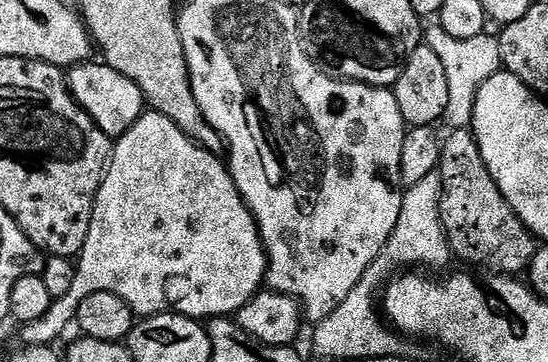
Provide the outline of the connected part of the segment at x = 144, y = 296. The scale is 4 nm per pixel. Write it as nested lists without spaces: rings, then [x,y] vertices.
[[[146,112],[121,138],[115,139],[108,170],[104,174],[104,182],[100,185],[100,191],[94,204],[94,212],[90,220],[90,232],[86,236],[86,244],[76,262],[74,285],[70,287],[70,292],[66,292],[66,296],[53,301],[50,312],[46,312],[46,316],[42,316],[42,320],[29,322],[21,329],[24,330],[20,334],[21,343],[24,346],[52,346],[56,344],[60,338],[60,333],[67,326],[73,325],[78,312],[78,304],[82,304],[82,300],[86,300],[86,296],[94,296],[94,292],[114,292],[114,296],[122,296],[122,300],[132,310],[133,315],[139,316],[141,319],[150,318],[153,314],[181,314],[197,320],[232,316],[237,310],[241,310],[254,295],[260,293],[265,285],[267,272],[268,255],[264,252],[264,241],[260,238],[260,229],[256,227],[256,218],[250,213],[244,202],[244,197],[238,192],[227,165],[217,155],[196,145],[191,138],[186,137],[182,128],[178,128],[178,124],[174,124],[174,120],[166,120],[166,116],[155,112]]]

